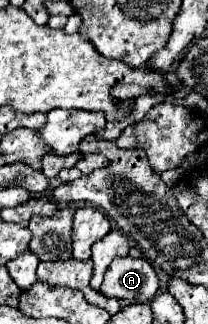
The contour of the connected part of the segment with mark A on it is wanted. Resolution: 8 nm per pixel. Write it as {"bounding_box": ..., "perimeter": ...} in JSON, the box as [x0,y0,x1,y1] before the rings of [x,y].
{"bounding_box":[100,257,158,303],"perimeter":[[[116,257],[104,275],[100,293],[128,303],[150,303],[158,293],[158,277],[146,259]]]}

